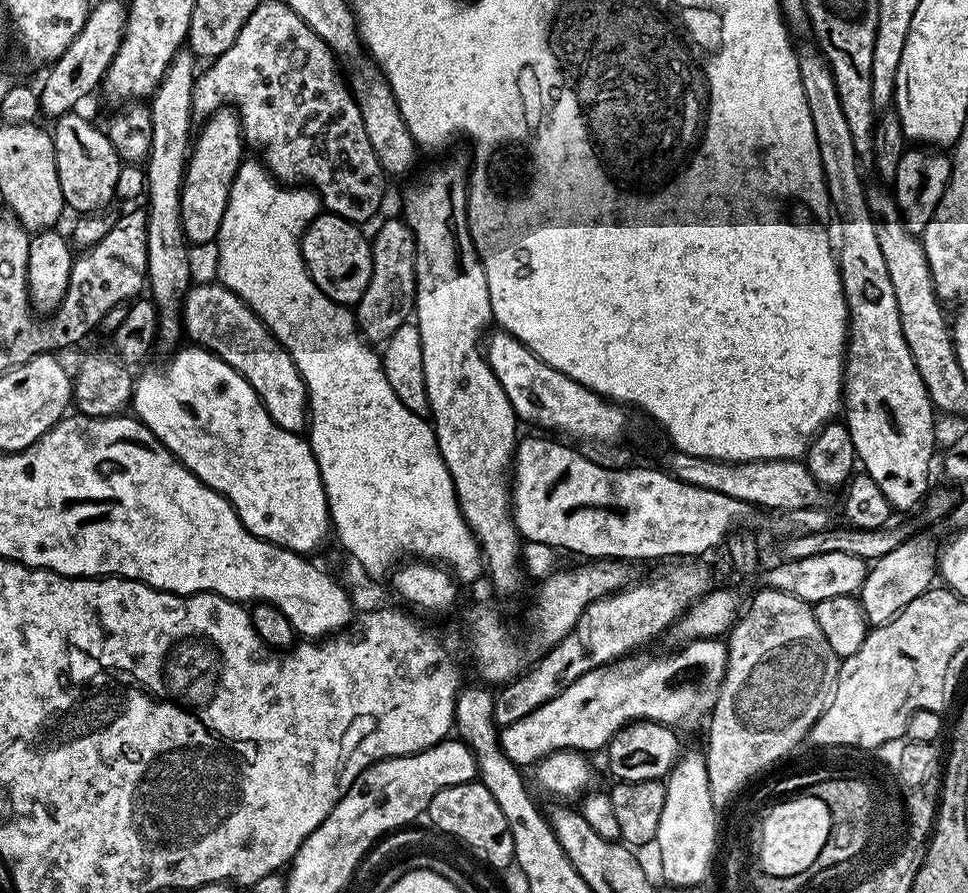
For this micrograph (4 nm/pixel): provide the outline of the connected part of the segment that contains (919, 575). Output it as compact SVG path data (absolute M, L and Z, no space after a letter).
M916 534L896 550L891 550L884 557L871 561L864 585L860 587L858 599L862 606L862 614L868 619L869 625L885 624L895 618L899 612L914 598L918 598L933 587L938 576L938 548L932 545L928 536Z

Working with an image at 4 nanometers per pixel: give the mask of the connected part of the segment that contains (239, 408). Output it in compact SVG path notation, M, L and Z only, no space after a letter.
M189 347L173 354L168 369L148 368L141 376L135 377L131 411L176 455L181 464L230 501L250 534L292 552L312 554L330 536L328 499L312 445L300 432L284 430L276 425L250 382L222 358L204 347Z

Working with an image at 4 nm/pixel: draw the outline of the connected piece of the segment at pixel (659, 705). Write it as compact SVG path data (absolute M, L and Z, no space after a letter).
M718 638L688 641L676 652L650 658L644 662L618 662L592 669L562 690L554 699L540 705L530 714L501 729L498 739L503 752L519 768L535 765L556 751L583 751L588 754L603 751L609 741L624 728L638 720L650 720L672 728L701 722L716 708L719 687L723 683L728 665L727 645Z

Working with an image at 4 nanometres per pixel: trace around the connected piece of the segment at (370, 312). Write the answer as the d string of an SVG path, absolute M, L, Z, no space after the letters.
M400 218L386 221L371 239L372 272L370 284L354 306L356 324L367 343L380 346L405 323L416 305L416 239Z

